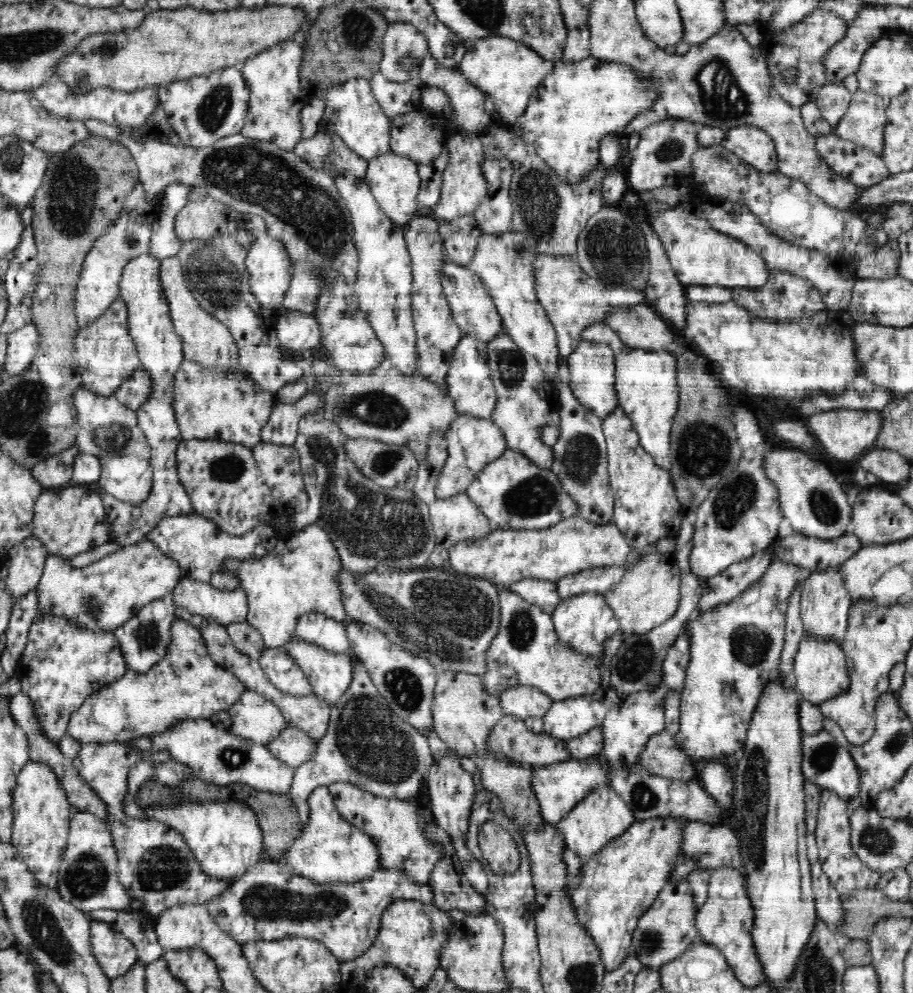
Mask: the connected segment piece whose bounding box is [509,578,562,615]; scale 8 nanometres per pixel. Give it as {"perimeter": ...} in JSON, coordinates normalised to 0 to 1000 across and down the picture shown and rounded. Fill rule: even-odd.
{"perimeter":[[[572,583],[562,586],[558,593],[576,603],[581,608],[589,610],[598,618],[604,619],[614,607],[608,585],[594,583]]]}

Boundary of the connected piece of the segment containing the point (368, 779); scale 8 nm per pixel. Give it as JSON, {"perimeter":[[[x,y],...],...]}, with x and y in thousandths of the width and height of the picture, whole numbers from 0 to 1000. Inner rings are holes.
{"perimeter":[[[387,663],[386,666],[388,677],[386,689],[367,710],[361,712],[361,725],[357,739],[349,745],[342,763],[322,775],[320,794],[315,801],[322,807],[332,832],[337,830],[337,803],[349,792],[359,793],[367,788],[381,788],[417,803],[449,806],[455,805],[467,791],[471,772],[476,768],[471,759],[467,740],[447,729],[439,721],[432,719],[399,675],[399,670]]]}

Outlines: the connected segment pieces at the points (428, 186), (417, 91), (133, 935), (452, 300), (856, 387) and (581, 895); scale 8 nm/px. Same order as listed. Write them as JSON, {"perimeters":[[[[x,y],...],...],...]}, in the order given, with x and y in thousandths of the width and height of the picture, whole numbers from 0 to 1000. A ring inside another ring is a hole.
{"perimeters":[[[[488,148],[475,163],[457,165],[461,179],[457,203],[459,208],[475,209],[483,199],[485,175],[492,162]]],[[[413,73],[404,82],[410,98],[427,121],[452,111],[461,111],[461,92],[464,87],[460,78],[435,84],[425,82],[418,74]]],[[[158,915],[103,916],[96,919],[96,924],[114,928],[134,940],[147,951],[151,966],[160,973],[181,960],[172,947],[169,923]]],[[[488,260],[483,268],[482,284],[497,322],[506,332],[506,337],[517,337],[533,346],[552,333],[549,318],[543,312],[539,299],[530,289],[528,281],[514,269],[504,268]]],[[[940,377],[935,383],[929,385],[927,393],[920,398],[880,402],[878,415],[892,418],[892,415],[898,417],[898,415],[916,412],[966,414],[980,401],[975,394],[961,391],[945,377]]],[[[747,823],[696,826],[683,840],[639,868],[635,885],[624,882],[621,896],[633,927],[657,957],[663,980],[675,977],[692,959],[699,926],[714,913],[742,870],[751,827]]]]}

